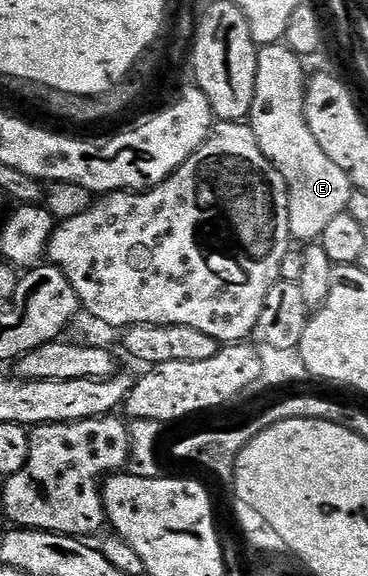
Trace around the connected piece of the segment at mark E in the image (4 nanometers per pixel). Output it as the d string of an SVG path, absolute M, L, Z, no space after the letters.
M281 43L261 45L256 54L258 71L254 83L254 103L250 114L250 124L262 147L262 155L282 175L288 188L288 210L290 211L290 231L298 242L319 242L322 231L337 215L346 212L352 203L352 181L318 147L318 139L310 132L304 110L306 88L305 62L299 55Z

